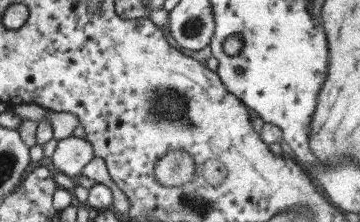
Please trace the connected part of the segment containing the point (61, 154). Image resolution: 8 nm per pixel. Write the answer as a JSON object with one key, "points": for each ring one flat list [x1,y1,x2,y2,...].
{"points":[[75,136,59,141,51,156,53,164,69,177,81,175,81,170,93,158,93,146,87,140]]}

